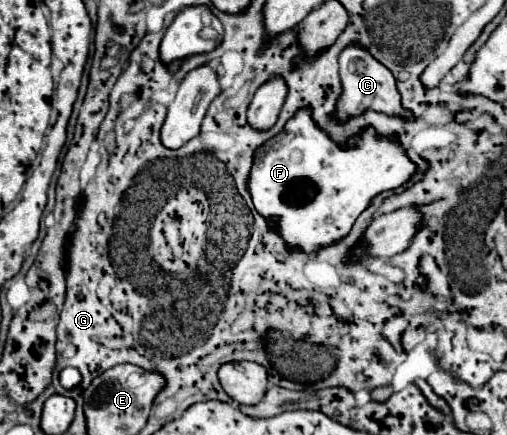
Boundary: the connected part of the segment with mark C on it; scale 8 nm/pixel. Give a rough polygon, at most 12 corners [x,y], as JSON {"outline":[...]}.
{"outline":[[364,48],[340,54],[334,120],[366,110],[414,120],[392,72]]}

